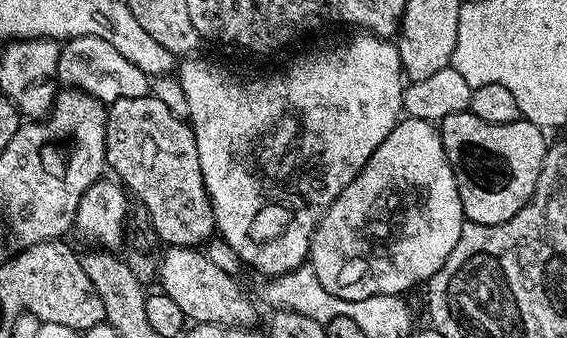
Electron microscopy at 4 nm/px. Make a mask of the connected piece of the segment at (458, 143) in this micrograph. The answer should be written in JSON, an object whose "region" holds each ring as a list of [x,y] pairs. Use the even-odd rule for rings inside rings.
{"region":[[[451,112],[439,123],[439,133],[443,152],[451,164],[451,172],[455,176],[455,184],[459,188],[459,200],[463,204],[466,219],[484,226],[498,226],[515,212],[519,212],[533,199],[533,193],[539,180],[539,172],[543,168],[543,156],[547,145],[546,131],[540,126],[527,121],[511,124],[487,124],[487,120],[479,120],[479,116],[463,112]]]}

